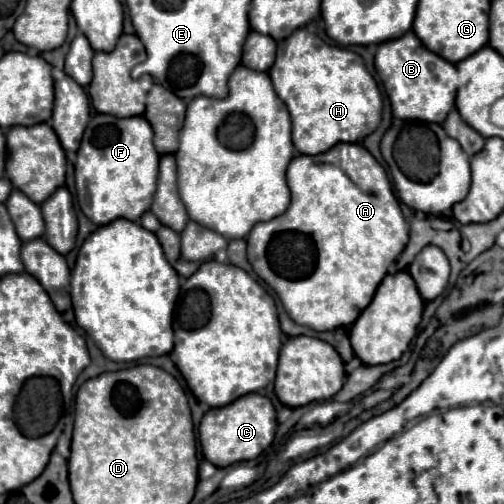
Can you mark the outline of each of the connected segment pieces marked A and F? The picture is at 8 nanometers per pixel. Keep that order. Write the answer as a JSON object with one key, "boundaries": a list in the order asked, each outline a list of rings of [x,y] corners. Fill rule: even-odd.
{"boundaries":[[[[337,143],[331,151],[321,155],[297,155],[289,167],[287,167],[287,185],[291,189],[291,205],[289,209],[271,221],[257,223],[251,233],[247,235],[247,259],[253,267],[253,271],[279,295],[285,311],[289,317],[305,327],[311,327],[313,331],[333,331],[337,327],[351,325],[361,311],[369,305],[369,301],[375,295],[377,285],[387,275],[389,265],[393,264],[405,249],[409,239],[409,227],[403,219],[400,202],[397,199],[392,184],[389,183],[385,169],[375,161],[375,157],[363,147],[363,145],[351,145],[351,143]],[[285,231],[297,231],[303,235],[309,235],[313,239],[315,249],[309,251],[313,261],[301,261],[305,267],[297,267],[295,261],[287,261],[293,265],[277,265],[269,251],[277,253],[277,243],[273,235]],[[269,269],[279,275],[279,279],[269,279]],[[333,279],[339,281],[339,293],[333,293]]],[[[95,115],[85,129],[75,161],[77,201],[85,217],[97,225],[107,225],[117,217],[139,221],[149,211],[157,187],[159,153],[153,147],[153,131],[145,117],[117,119]]]]}

